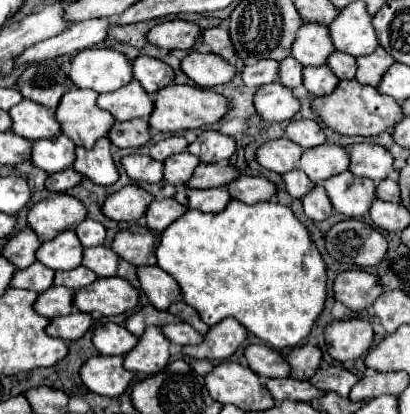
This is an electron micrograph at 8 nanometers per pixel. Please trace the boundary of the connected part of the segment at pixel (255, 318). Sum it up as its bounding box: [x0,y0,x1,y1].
[157,200,327,348]

